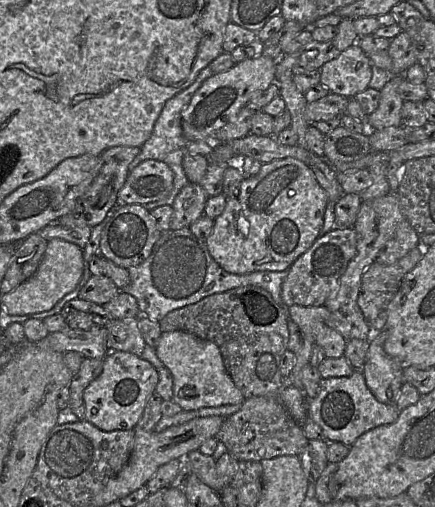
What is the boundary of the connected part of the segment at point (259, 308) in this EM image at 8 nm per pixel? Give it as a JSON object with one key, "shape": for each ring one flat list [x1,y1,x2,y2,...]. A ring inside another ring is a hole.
{"shape":[[248,285,215,293,169,312,158,323,162,333,180,330,215,343,227,372,246,399,277,395,284,387,280,361,289,341,288,318,263,288]]}

